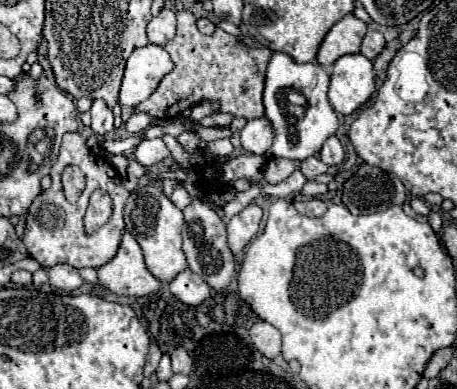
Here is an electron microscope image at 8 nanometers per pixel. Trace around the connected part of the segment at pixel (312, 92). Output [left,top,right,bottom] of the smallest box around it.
[264,52,338,162]

